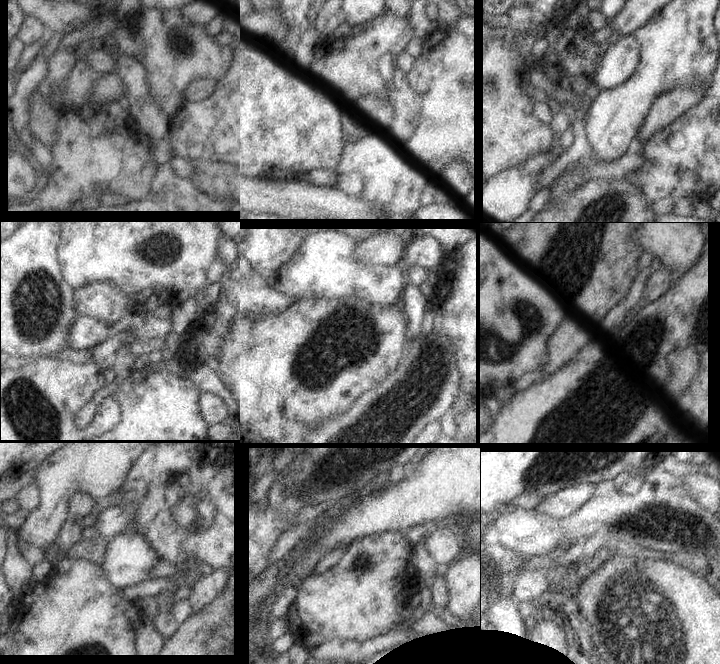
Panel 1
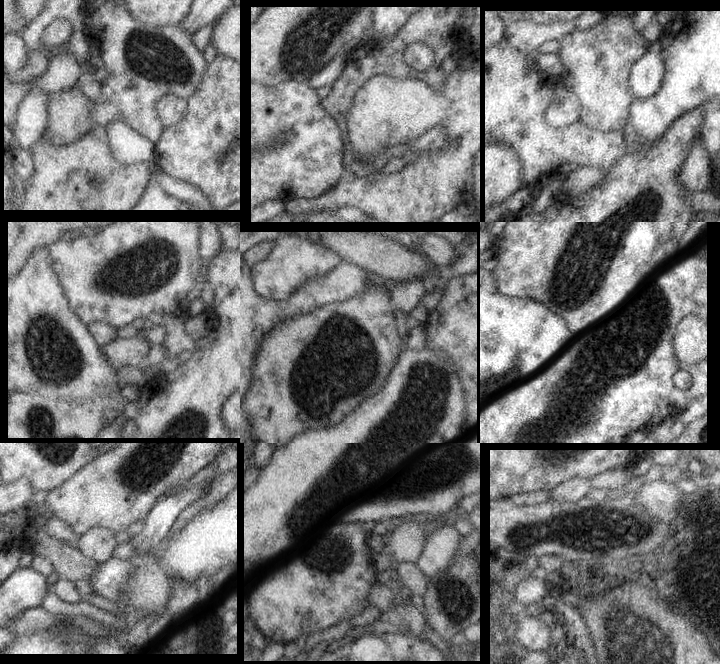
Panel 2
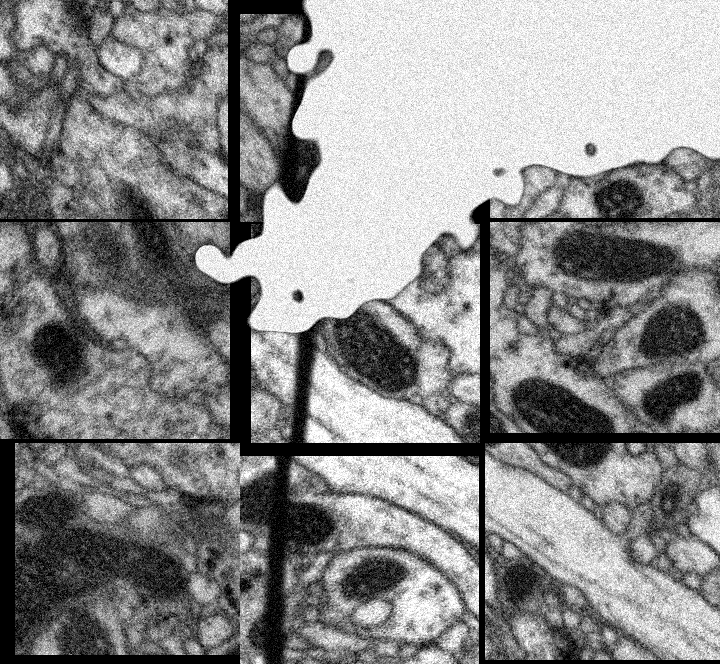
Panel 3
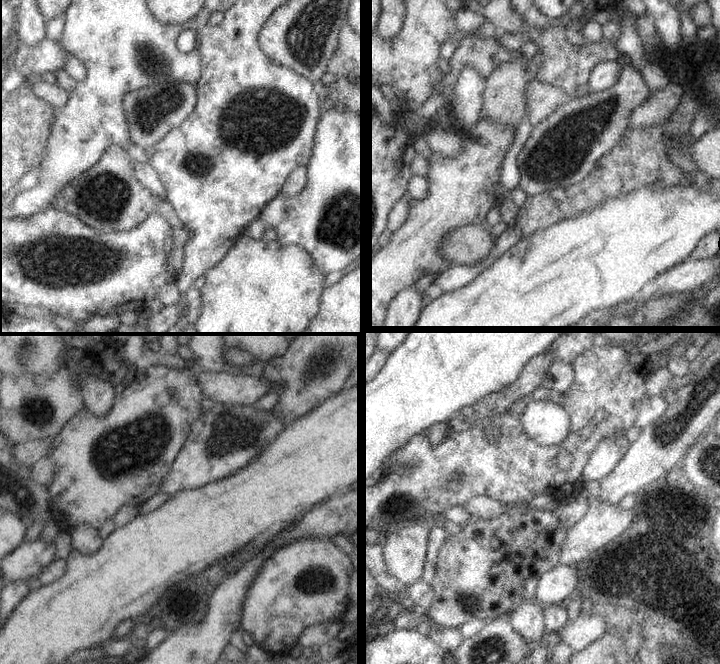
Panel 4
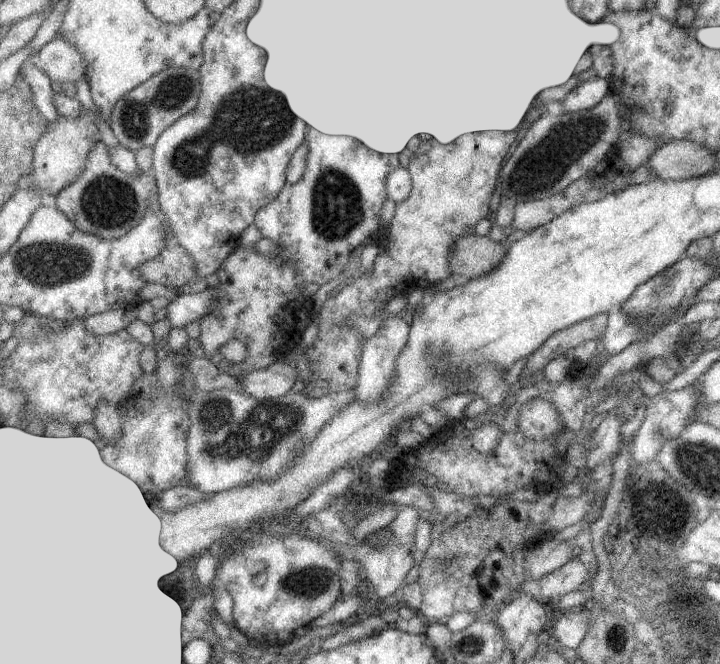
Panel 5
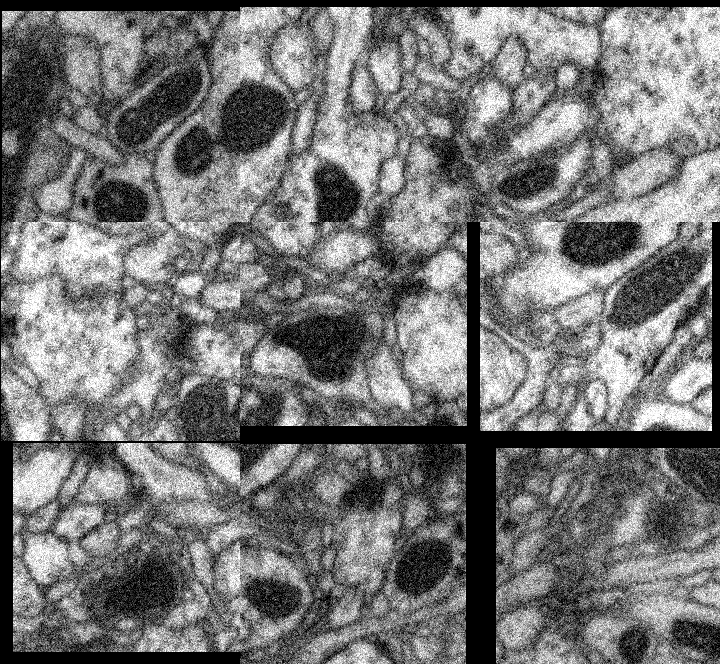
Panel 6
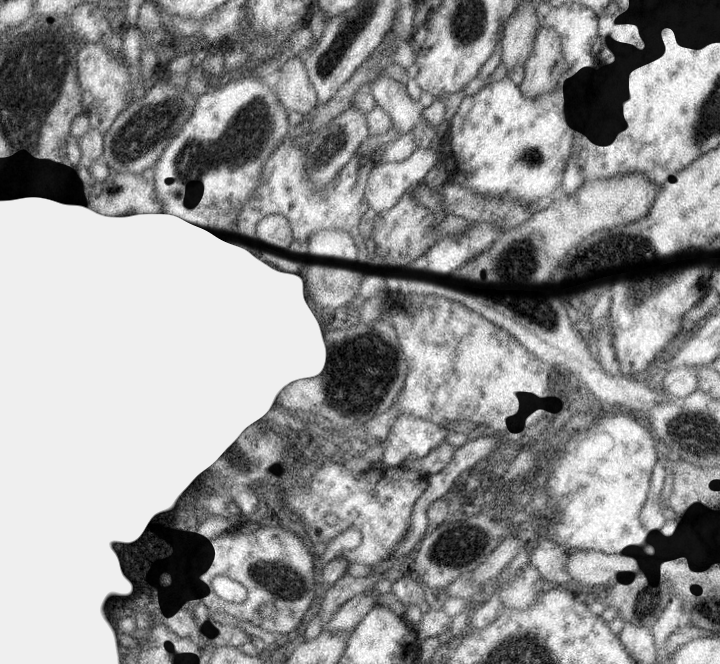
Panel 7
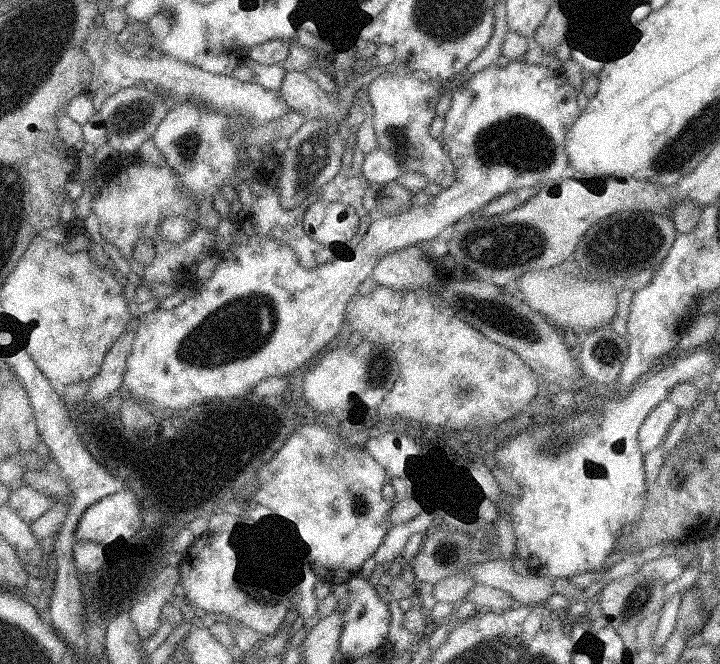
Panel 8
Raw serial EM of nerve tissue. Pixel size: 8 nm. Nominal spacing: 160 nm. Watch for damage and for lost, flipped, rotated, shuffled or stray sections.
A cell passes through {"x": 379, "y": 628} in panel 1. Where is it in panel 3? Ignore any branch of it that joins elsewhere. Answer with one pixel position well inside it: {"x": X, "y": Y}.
{"x": 428, "y": 606}

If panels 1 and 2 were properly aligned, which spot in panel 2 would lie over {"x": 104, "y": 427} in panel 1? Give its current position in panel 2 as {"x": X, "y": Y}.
{"x": 115, "y": 449}

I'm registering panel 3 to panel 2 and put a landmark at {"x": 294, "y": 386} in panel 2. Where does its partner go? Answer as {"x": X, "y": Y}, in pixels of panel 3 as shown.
{"x": 415, "y": 370}

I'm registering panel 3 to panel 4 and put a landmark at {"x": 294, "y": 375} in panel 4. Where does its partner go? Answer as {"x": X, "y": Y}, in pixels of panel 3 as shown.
{"x": 407, "y": 369}

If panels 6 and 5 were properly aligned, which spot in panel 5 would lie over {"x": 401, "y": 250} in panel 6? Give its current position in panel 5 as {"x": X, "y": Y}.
{"x": 414, "y": 272}

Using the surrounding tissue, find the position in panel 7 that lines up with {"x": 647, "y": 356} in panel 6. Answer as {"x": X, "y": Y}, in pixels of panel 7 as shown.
{"x": 657, "y": 342}

